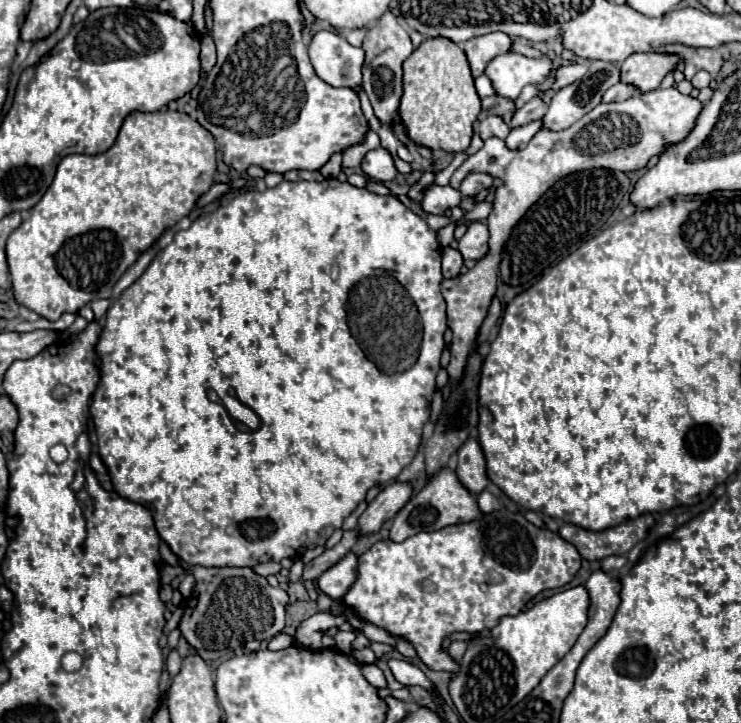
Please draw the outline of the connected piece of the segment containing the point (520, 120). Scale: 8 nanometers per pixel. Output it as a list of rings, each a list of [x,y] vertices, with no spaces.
[[[535,96],[533,100],[529,100],[523,108],[519,108],[519,110],[515,112],[515,116],[511,118],[509,126],[511,126],[511,128],[525,126],[525,124],[529,124],[529,122],[533,122],[533,120],[543,118],[545,112],[547,112],[547,104],[545,104],[539,96]]]

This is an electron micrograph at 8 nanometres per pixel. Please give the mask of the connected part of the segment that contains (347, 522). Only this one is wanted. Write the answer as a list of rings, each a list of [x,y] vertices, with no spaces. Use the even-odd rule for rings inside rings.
[[[361,502],[361,504],[357,506],[357,510],[344,520],[341,529],[347,531],[357,528],[359,517],[363,514],[365,508],[367,508],[367,502]]]

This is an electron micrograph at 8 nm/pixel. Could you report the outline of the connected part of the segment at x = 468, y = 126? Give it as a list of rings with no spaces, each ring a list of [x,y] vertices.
[[[427,38],[403,62],[403,96],[399,118],[411,142],[445,152],[465,152],[471,144],[473,122],[481,112],[473,76],[463,50],[447,38]]]

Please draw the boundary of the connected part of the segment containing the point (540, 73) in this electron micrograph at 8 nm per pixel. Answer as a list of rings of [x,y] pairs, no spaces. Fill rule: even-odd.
[[[505,52],[487,64],[485,74],[497,96],[517,100],[527,84],[539,86],[553,74],[553,62],[547,54],[529,58],[517,52]]]

